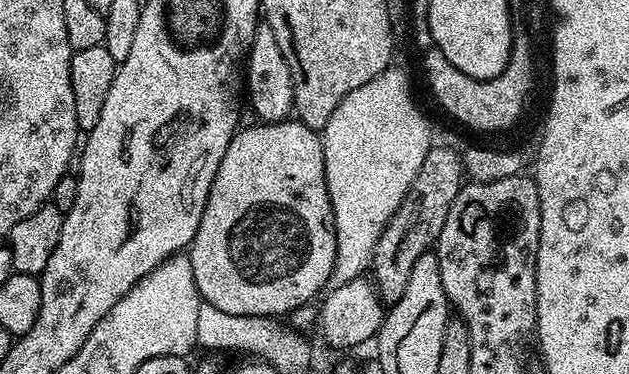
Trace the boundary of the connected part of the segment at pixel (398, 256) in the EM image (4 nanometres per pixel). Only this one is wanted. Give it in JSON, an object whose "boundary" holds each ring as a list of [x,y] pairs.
{"boundary":[[[430,146],[427,157],[423,157],[423,165],[419,173],[415,173],[415,181],[407,197],[403,197],[399,209],[395,209],[391,221],[383,229],[373,250],[371,279],[382,304],[392,305],[399,301],[399,297],[403,297],[403,289],[407,289],[407,277],[411,277],[411,268],[424,251],[430,250],[436,244],[439,233],[443,233],[447,213],[451,213],[451,205],[461,192],[462,156],[458,153],[456,155],[449,147],[437,146]]]}

